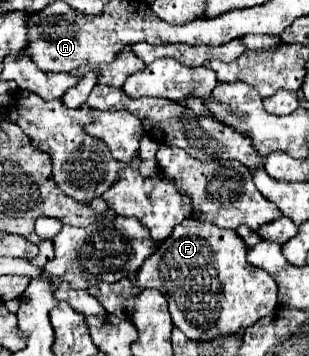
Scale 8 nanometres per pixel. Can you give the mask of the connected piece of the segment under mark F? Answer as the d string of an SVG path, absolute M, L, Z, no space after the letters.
M185 218L173 228L171 236L165 238L137 270L135 280L141 288L161 290L169 302L173 324L191 340L213 340L219 334L243 332L277 308L277 284L265 270L247 262L247 246L241 236L237 236L235 230L217 228L215 224L205 224L195 218Z

